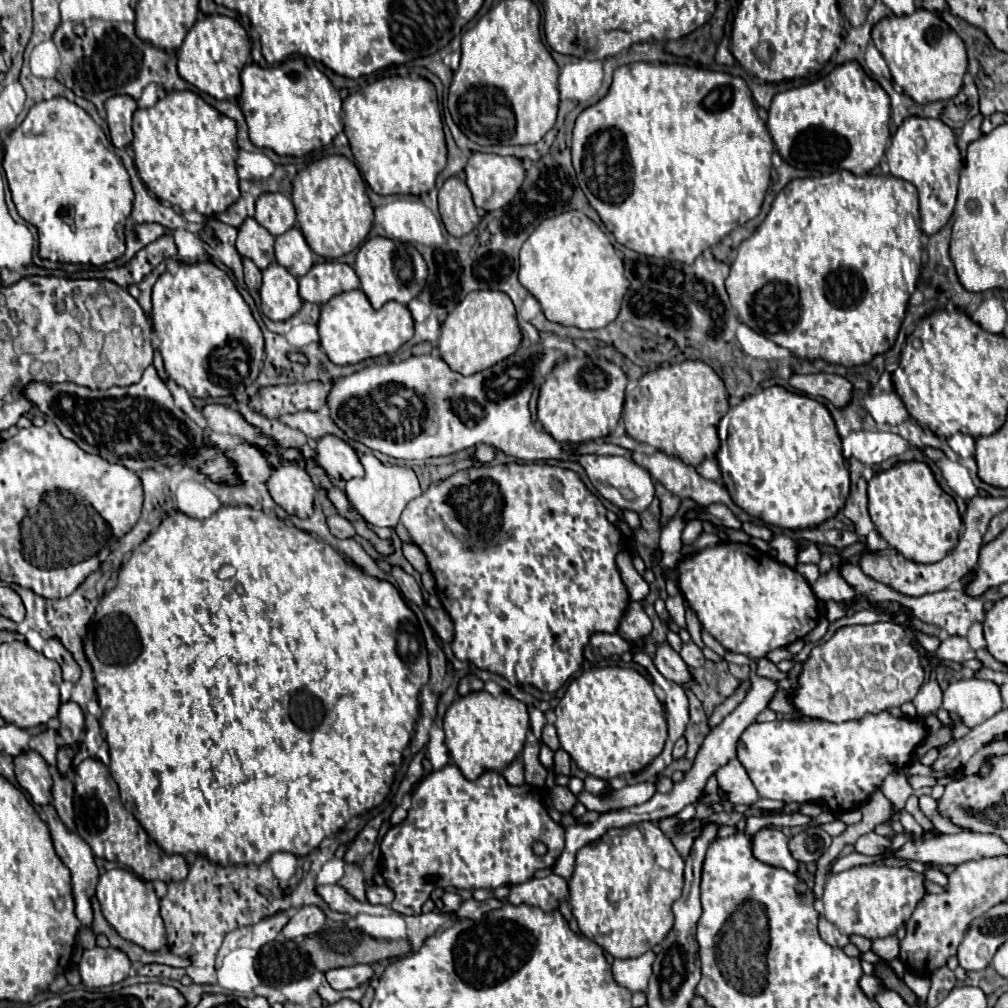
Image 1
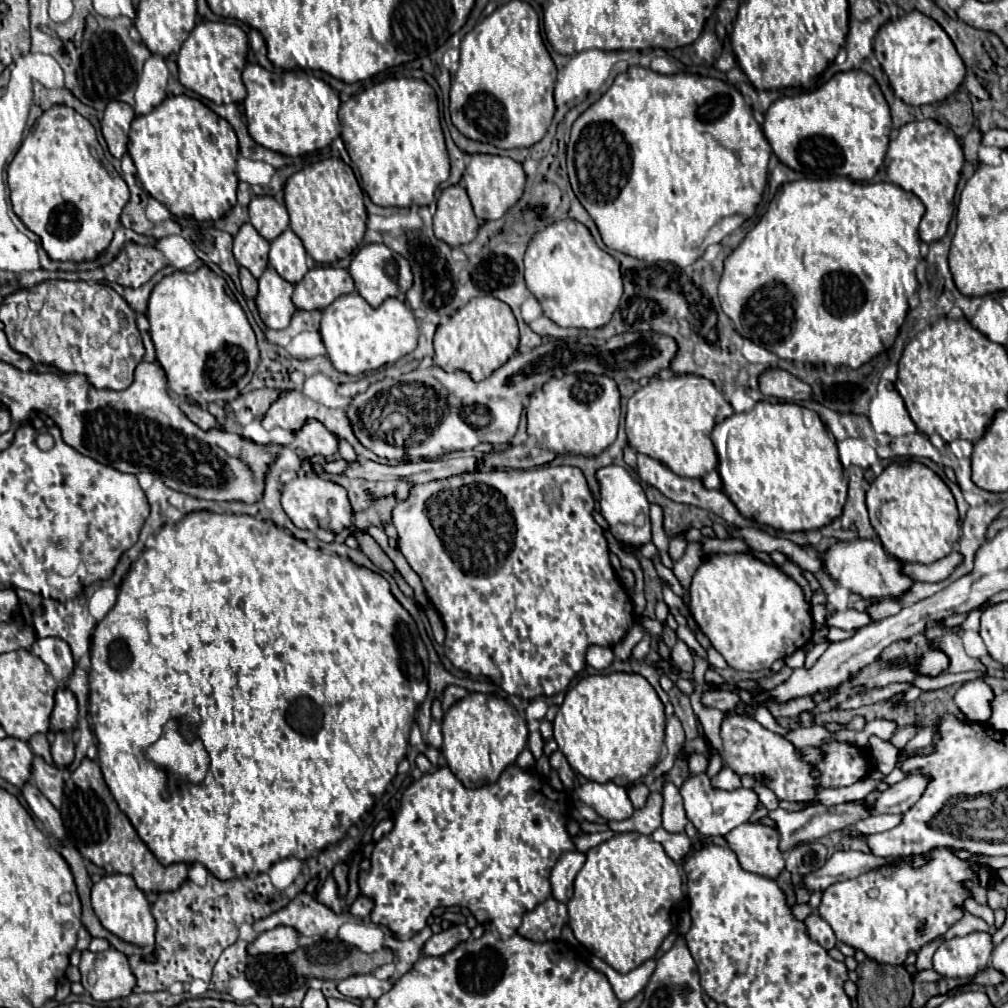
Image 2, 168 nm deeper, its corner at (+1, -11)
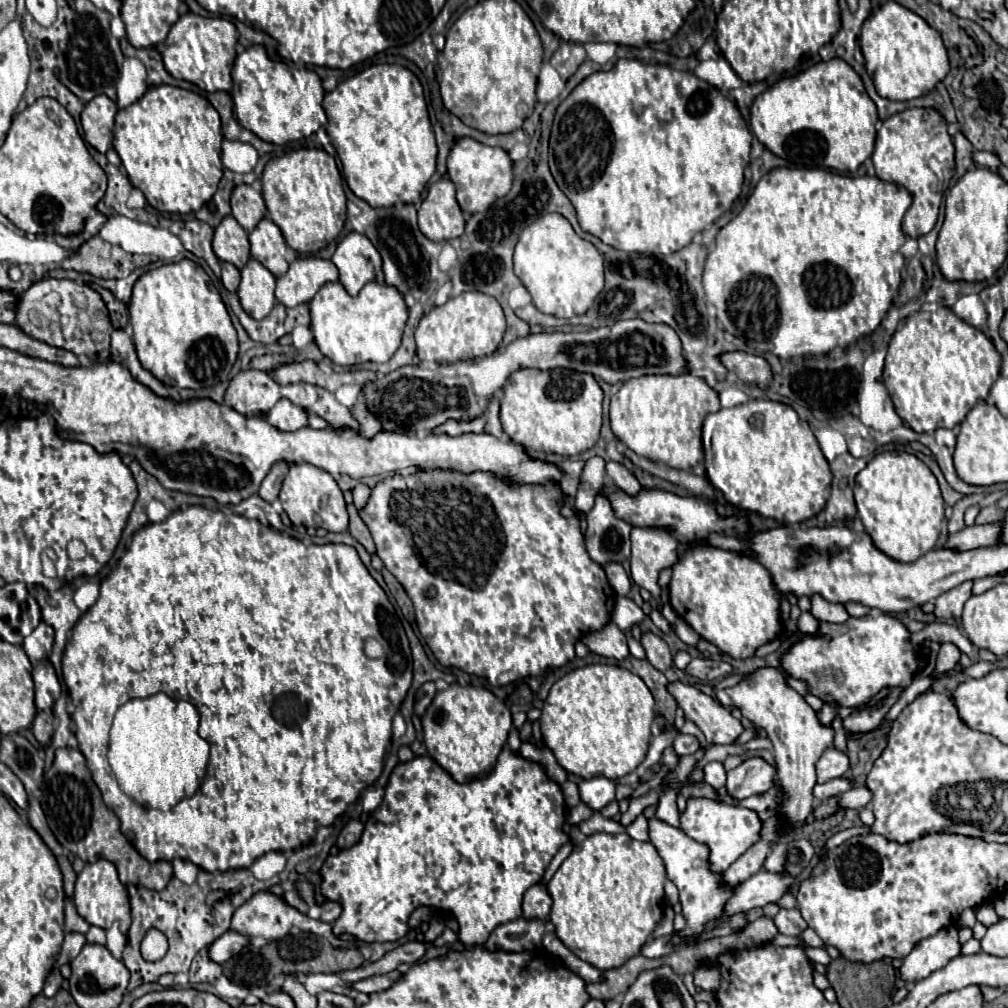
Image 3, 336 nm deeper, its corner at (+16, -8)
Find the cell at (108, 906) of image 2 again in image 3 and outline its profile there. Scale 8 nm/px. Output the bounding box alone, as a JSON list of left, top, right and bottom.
[74,860,130,934]

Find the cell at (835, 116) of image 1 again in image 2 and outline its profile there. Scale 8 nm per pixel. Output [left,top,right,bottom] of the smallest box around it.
[763,71,891,181]

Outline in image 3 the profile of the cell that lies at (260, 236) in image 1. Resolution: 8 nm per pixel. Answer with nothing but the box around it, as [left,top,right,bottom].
[212,216,250,270]

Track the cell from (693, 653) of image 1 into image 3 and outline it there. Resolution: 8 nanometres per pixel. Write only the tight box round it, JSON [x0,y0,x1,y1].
[640,632,672,672]

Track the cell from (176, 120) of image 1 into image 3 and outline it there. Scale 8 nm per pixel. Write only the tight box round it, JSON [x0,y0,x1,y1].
[114,84,222,214]

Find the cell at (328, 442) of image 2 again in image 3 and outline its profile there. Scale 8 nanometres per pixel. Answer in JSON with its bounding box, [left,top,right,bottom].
[264,400,308,432]

